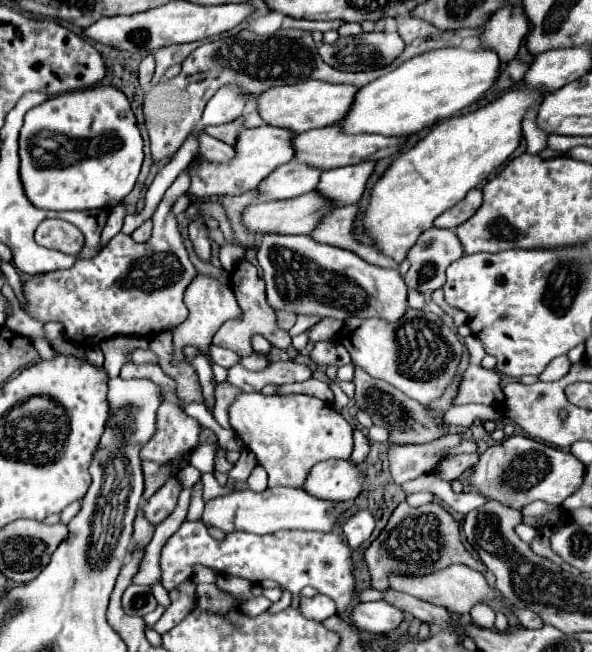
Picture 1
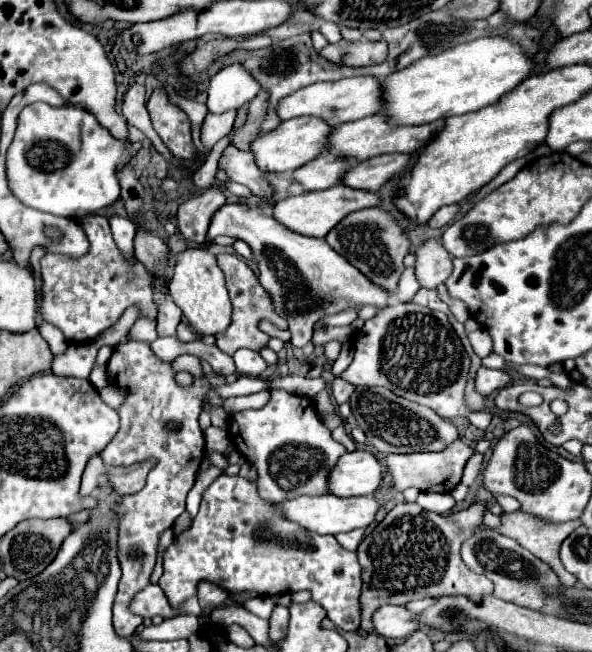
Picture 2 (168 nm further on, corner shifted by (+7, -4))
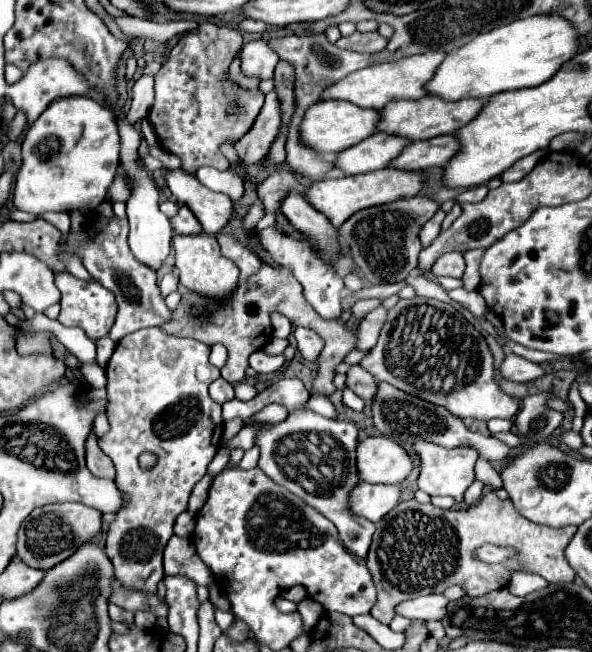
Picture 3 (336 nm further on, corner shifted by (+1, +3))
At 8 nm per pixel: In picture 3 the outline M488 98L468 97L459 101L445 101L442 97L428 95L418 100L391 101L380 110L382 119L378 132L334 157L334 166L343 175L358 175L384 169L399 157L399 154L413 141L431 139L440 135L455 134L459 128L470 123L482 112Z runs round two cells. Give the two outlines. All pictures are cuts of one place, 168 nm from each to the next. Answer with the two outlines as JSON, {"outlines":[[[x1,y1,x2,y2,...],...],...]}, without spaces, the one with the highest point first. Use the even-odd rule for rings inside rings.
{"outlines":[[[428,95,418,100,391,101,380,110,382,119,378,125,378,132,407,137,411,142,455,134,459,128,473,121,482,112,487,102,488,98,474,97,460,98,459,101,445,101,436,95]],[[376,132,349,149,344,149,334,157,334,166,343,175,358,175,384,169,399,157,399,154,412,143,407,137]]]}

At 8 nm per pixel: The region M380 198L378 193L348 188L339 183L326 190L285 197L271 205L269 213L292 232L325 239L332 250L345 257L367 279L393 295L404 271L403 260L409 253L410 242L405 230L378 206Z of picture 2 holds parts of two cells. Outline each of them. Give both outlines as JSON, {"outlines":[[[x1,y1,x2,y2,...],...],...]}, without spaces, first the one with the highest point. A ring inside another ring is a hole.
{"outlines":[[[339,183,339,185,326,188,326,190,285,197,285,199,271,205,269,213,272,218,275,218,277,222,288,230,292,230,292,232,312,238,324,239,324,236,330,232,331,228,346,218,348,214,363,210,363,208,378,207,381,202,380,198,378,193,348,188]],[[379,206,357,210,331,228,324,239,332,250,345,257,349,263,363,272,367,279,393,295,404,271,403,260,409,253,410,242,405,230,389,213]]]}

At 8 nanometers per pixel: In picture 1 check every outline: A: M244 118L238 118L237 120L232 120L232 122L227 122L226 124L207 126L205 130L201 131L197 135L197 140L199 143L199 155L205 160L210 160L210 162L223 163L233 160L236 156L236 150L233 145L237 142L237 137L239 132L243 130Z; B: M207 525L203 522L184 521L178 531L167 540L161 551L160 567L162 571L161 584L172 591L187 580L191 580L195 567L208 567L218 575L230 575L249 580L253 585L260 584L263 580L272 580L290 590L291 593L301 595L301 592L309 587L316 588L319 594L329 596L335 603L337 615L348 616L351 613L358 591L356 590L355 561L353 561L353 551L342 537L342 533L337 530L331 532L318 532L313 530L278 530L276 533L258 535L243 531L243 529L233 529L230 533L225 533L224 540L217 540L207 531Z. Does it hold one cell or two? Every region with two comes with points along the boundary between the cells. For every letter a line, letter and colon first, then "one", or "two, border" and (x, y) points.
A: two, border (205, 130), (209, 135), (232, 145)
B: one

